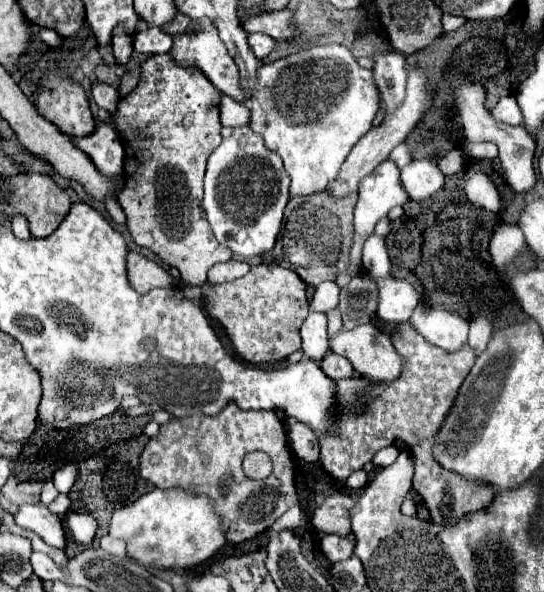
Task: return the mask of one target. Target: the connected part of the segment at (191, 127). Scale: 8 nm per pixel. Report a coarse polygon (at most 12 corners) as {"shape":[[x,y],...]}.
{"shape":[[169,52],[113,114],[137,246],[201,286],[221,92]]}

